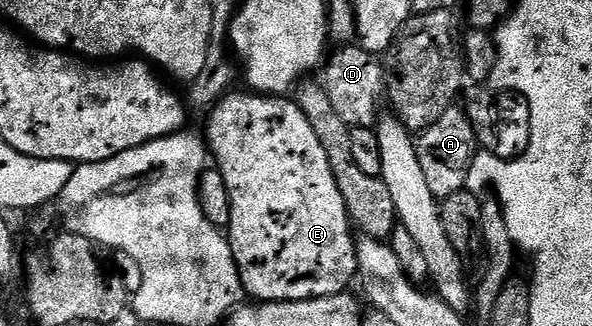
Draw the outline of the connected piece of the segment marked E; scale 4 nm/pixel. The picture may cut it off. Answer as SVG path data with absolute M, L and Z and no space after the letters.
M254 92L247 94L228 93L216 101L211 114L207 118L207 134L205 141L209 147L210 157L214 165L225 176L225 188L229 188L229 200L231 201L231 224L229 227L229 241L233 260L239 269L241 284L252 299L259 302L304 302L310 298L328 298L334 294L344 293L347 286L357 278L359 265L355 255L356 235L353 232L353 223L347 214L345 200L337 188L337 180L333 176L333 168L329 168L329 156L325 156L325 148L321 148L321 140L317 140L317 132L313 132L313 124L305 120L305 112L290 97L264 96Z

